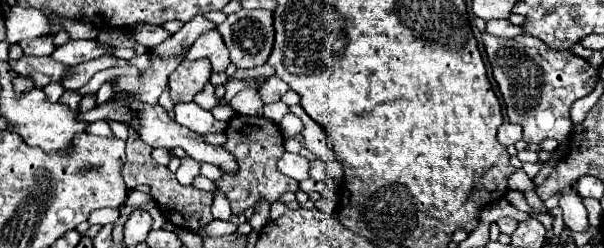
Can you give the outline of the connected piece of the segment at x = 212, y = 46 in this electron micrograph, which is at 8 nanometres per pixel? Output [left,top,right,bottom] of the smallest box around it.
[185,29,231,73]

